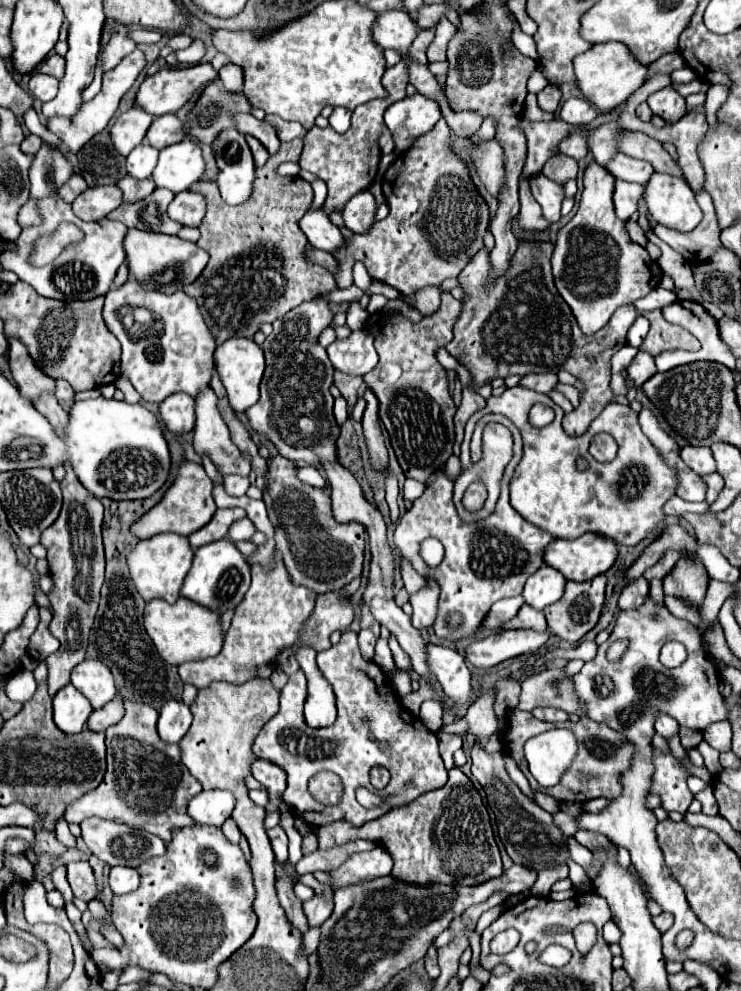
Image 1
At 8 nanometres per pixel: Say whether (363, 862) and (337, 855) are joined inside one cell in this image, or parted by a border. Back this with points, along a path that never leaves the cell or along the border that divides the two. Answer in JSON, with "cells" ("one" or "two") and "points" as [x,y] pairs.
{"cells":"two","points":[[327,873],[339,867],[350,855],[371,851],[375,846]]}

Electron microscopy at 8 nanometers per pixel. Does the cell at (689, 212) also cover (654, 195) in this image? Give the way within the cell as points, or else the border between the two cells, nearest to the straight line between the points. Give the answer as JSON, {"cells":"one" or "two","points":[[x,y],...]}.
{"cells":"one","points":[[671,206]]}

